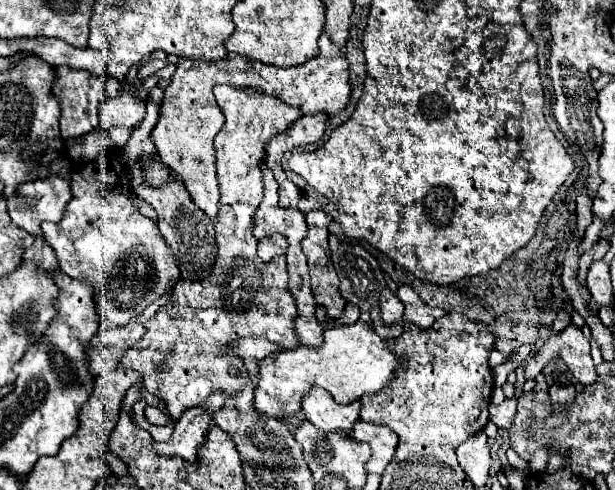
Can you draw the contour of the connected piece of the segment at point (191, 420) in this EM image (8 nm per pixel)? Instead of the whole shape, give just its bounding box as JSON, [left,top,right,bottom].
[152,391,228,463]

